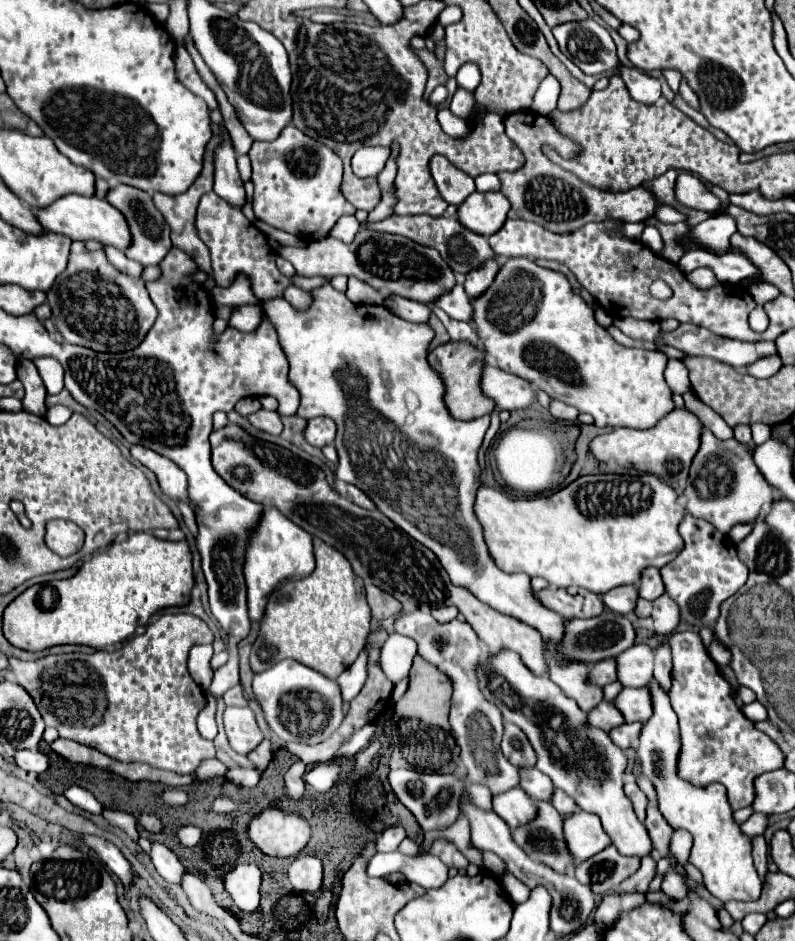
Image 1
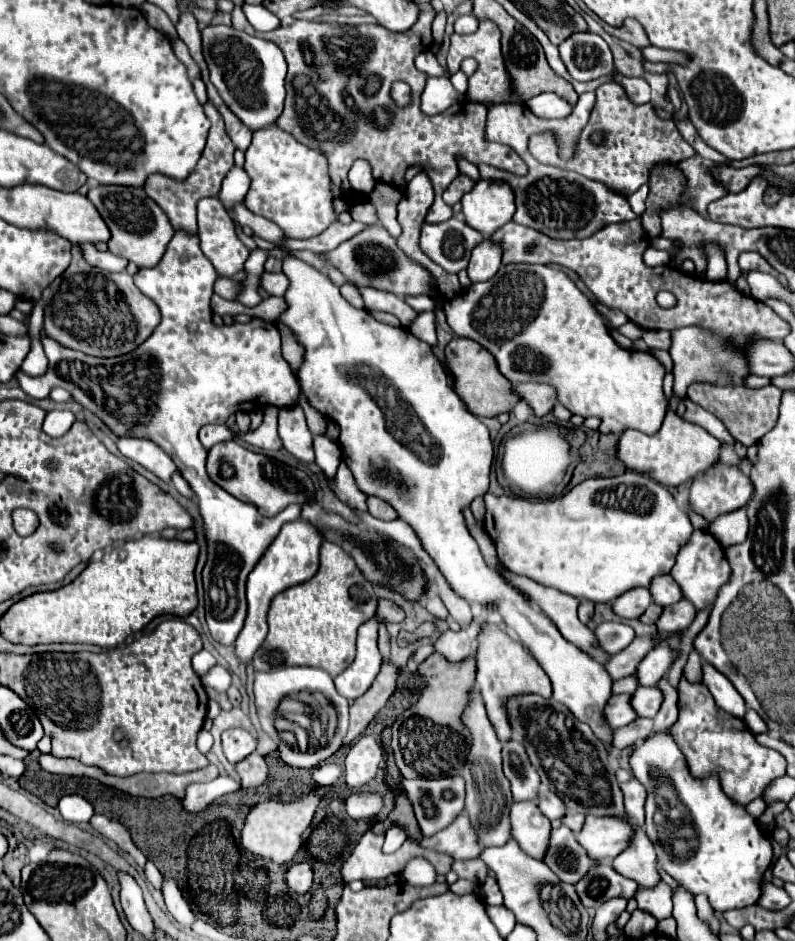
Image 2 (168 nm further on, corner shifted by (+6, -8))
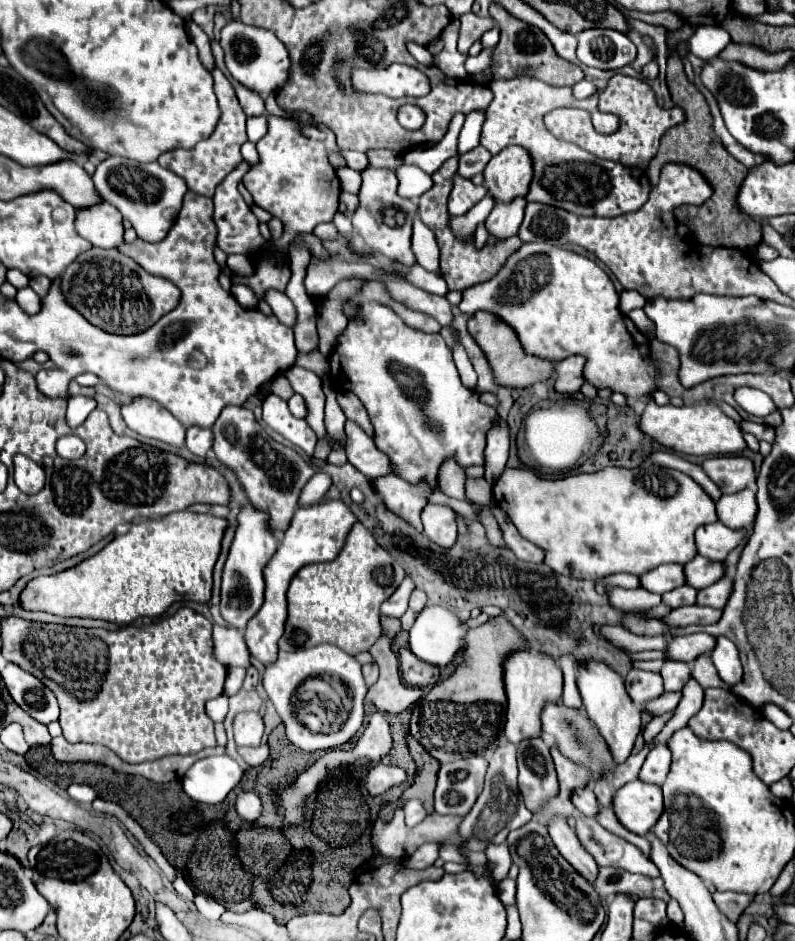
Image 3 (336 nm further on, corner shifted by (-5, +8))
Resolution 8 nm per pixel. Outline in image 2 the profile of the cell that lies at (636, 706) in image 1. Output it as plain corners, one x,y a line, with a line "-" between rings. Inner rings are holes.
654,686
654,688
638,688
632,694
630,700
634,712
638,714
638,718
654,718
660,704
662,704
662,692

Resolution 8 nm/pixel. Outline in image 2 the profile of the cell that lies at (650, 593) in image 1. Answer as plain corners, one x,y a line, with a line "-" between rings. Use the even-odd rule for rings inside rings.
656,576
650,586
650,596
652,596
652,602
658,604
658,606
670,606
678,600
682,600
682,594
678,590
678,584
670,578
670,576

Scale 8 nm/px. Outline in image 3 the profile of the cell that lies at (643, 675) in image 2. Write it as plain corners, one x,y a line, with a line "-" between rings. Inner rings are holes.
689,634
689,636
675,636
667,646
667,654
671,660
693,662
701,654
709,654
715,648
717,640
709,634

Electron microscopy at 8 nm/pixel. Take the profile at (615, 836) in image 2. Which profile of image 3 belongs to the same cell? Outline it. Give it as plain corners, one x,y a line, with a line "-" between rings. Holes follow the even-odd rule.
633,780
615,792
613,808
627,830
645,836
663,812
661,786

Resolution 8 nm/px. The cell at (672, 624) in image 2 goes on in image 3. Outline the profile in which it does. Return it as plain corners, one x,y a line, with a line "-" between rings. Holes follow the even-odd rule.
733,572
725,574
719,582
711,584
709,588
703,588
697,596
697,604
711,606
711,608
725,608
731,590
733,590

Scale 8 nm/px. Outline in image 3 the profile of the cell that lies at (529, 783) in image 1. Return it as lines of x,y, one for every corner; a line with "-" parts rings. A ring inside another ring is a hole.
581,788
581,790
575,790
573,792
573,804
585,814
585,816
597,816
597,808
599,808
599,802
593,794
591,788

